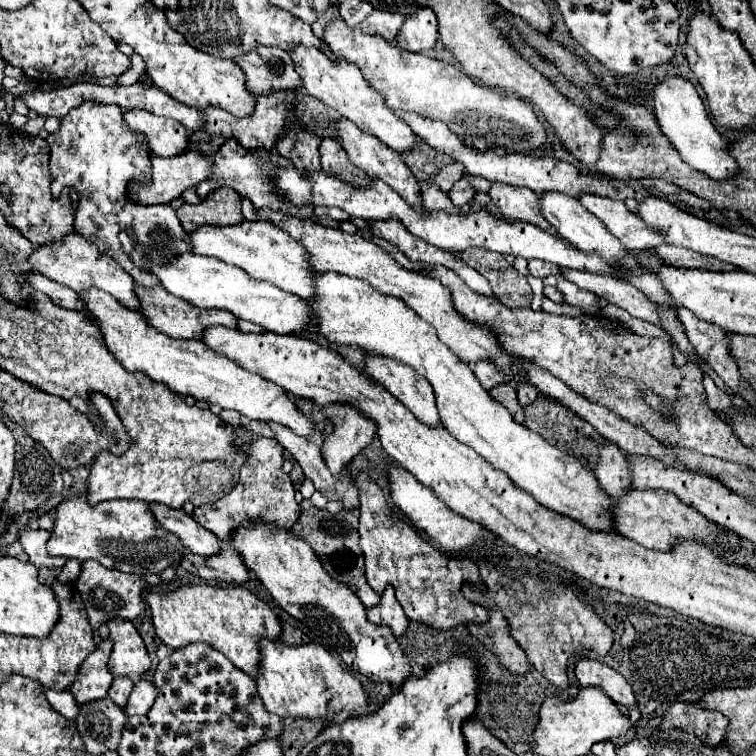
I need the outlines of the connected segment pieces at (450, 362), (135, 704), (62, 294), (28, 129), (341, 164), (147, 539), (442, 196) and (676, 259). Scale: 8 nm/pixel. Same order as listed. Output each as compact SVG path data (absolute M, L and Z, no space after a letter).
M328 271L328 273L314 273L314 299L308 303L312 309L312 317L314 317L310 319L310 323L316 327L316 333L324 337L324 341L336 343L336 345L360 347L366 353L386 355L386 357L392 357L396 361L410 365L416 373L420 373L434 389L436 405L438 405L440 419L446 431L452 433L452 437L456 437L460 443L472 447L478 455L488 459L496 469L504 471L518 487L526 489L540 505L554 509L560 515L574 517L588 529L612 531L612 525L608 525L608 517L604 517L604 501L608 501L608 495L600 489L594 473L586 469L576 457L562 453L560 449L544 441L540 435L532 433L528 427L512 421L512 415L508 413L508 409L492 401L490 393L480 385L480 381L476 381L476 375L472 373L472 369L460 359L456 359L456 355L436 337L436 329L428 325L428 321L420 319L412 309L408 309L404 301L396 297L388 297L384 293L376 293L376 289L372 289L364 281Z
M138 681L134 685L134 689L132 689L132 693L130 693L130 699L128 699L126 707L124 707L126 715L128 717L130 715L146 715L150 711L150 707L152 707L156 695L158 695L158 691L156 691L156 687L152 683Z
M28 273L28 275L26 275L26 281L28 281L28 285L32 285L36 291L42 291L44 295L48 295L54 305L66 307L66 309L78 309L78 311L80 311L80 299L78 299L76 291L68 289L66 285L60 285L60 283L56 283L56 281L50 281L50 279L42 277L40 273Z
M38 115L35 119L30 119L20 131L22 131L22 133L24 131L26 137L37 137L40 130L43 129L45 121L46 116Z
M330 137L322 139L320 161L322 161L322 167L328 169L328 173L336 173L338 177L344 177L344 181L352 185L368 185L370 181L362 169L356 169L356 165L348 161L348 155L344 153L342 145L336 139L330 139Z
M86 493L58 503L52 537L48 539L46 549L50 555L66 559L96 559L100 565L124 573L160 573L172 563L178 563L186 553L178 537L160 525L156 541L156 519L146 503L136 499L114 499L102 501L100 507L92 507L86 499Z
M420 181L420 195L422 195L424 209L448 209L448 213L452 213L452 209L456 209L452 205L452 201L448 199L448 195L442 189L438 189L434 183Z
M660 245L656 253L660 251L660 257L668 261L668 265L684 265L684 267L698 267L698 269L708 269L708 271L738 271L730 263L724 263L720 259L712 259L702 253L692 253L688 249L672 247L672 245Z

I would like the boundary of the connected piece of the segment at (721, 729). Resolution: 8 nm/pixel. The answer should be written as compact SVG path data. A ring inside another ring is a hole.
M676 701L672 703L660 723L660 733L664 731L682 731L692 733L704 745L720 745L724 735L728 733L728 717L720 711L702 709L690 701Z

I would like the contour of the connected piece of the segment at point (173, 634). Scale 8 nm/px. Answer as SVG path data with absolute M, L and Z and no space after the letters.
M188 583L188 585L180 585L168 593L154 593L150 591L146 595L146 601L150 605L152 611L152 623L156 629L156 635L162 639L162 643L166 643L172 649L178 647L186 647L190 643L208 643L214 649L218 649L220 653L224 653L238 669L242 669L248 675L256 675L258 671L258 641L262 637L266 639L278 639L280 637L280 621L274 615L274 611L262 601L258 599L250 589L234 585L234 587L218 587L218 585L208 585L208 583Z

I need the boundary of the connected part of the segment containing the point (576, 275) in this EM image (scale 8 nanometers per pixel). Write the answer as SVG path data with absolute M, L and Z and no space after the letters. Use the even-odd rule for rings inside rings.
M562 267L562 273L568 281L576 283L580 289L586 289L598 297L604 297L608 303L614 303L620 309L626 309L632 317L654 323L658 327L662 325L656 303L652 303L642 291L634 289L630 283L612 281L612 277L604 277L596 273L586 273L586 271L576 271L576 269L570 271L564 267Z

